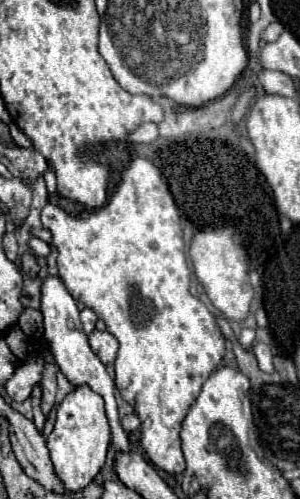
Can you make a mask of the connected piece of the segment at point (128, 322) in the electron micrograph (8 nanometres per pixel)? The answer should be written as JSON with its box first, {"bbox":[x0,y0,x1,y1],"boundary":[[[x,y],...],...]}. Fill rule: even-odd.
{"bbox":[41,155,225,473],"boundary":[[[133,155],[121,183],[111,195],[107,207],[73,217],[61,207],[47,203],[41,211],[41,223],[53,233],[57,249],[57,267],[67,291],[93,309],[107,325],[107,331],[119,341],[115,361],[115,383],[121,397],[141,419],[141,445],[147,457],[167,473],[183,473],[181,423],[197,399],[205,379],[221,363],[225,339],[209,309],[189,293],[191,273],[185,263],[183,231],[177,205],[169,193],[161,171],[147,159]]]}

